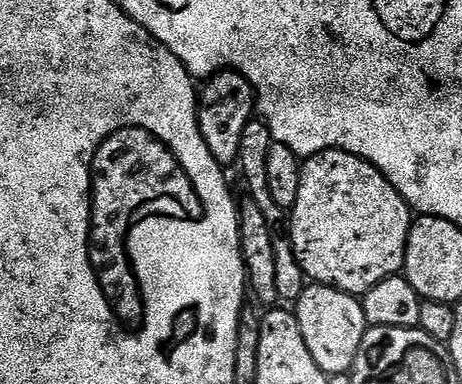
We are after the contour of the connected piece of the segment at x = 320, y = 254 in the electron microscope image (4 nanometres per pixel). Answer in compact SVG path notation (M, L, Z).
M328 149L322 153L317 153L314 157L308 158L302 164L301 178L299 179L299 199L294 203L291 212L288 214L288 217L290 217L287 239L293 244L295 259L310 282L318 285L334 285L336 289L341 289L344 293L364 295L367 291L371 291L371 287L375 287L375 283L379 283L388 277L398 276L404 270L405 248L407 247L411 224L409 213L411 214L409 202L402 199L397 188L370 161L364 161L362 157L357 157L353 153L345 153L342 149Z

